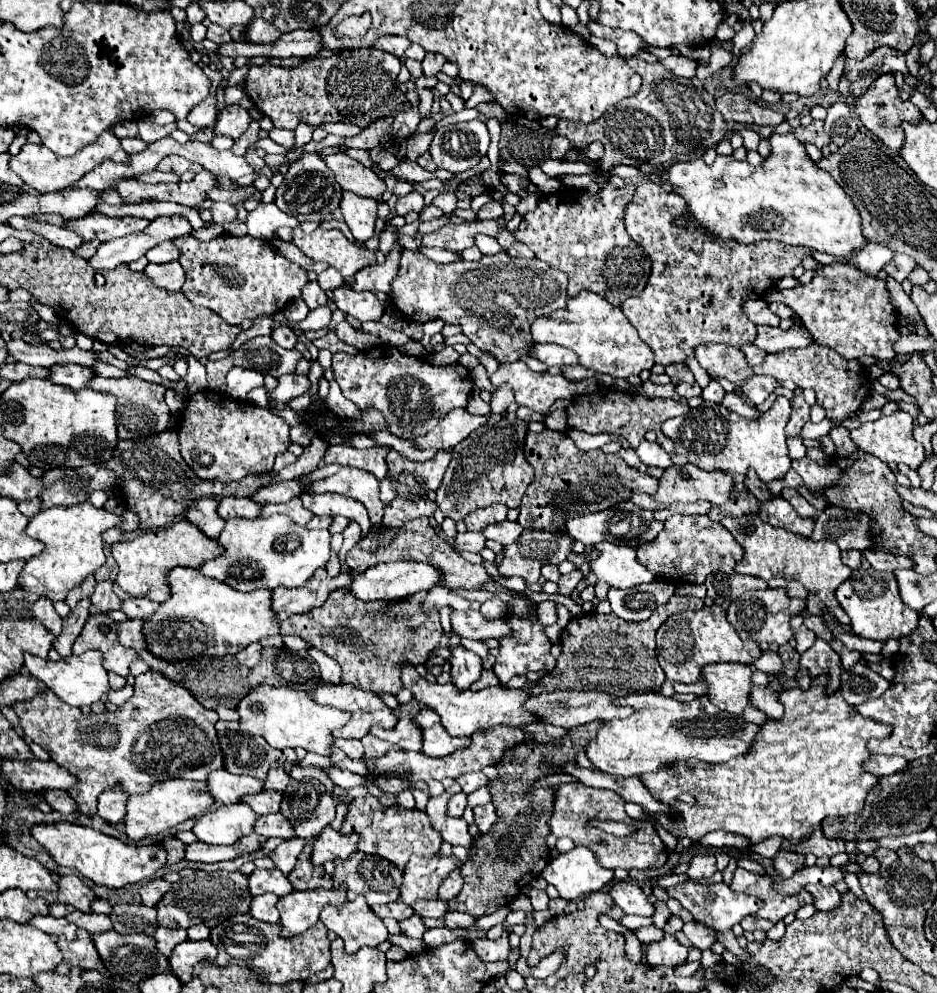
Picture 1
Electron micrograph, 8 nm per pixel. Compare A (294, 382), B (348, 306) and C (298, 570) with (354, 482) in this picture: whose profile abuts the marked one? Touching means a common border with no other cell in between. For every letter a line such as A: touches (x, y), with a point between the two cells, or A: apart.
A: apart
B: apart
C: apart

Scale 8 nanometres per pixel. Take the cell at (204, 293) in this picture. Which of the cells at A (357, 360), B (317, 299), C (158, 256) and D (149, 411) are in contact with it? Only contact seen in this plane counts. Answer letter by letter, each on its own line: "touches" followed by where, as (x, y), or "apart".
A: apart
B: touches (302, 288)
C: touches (175, 248)
D: apart

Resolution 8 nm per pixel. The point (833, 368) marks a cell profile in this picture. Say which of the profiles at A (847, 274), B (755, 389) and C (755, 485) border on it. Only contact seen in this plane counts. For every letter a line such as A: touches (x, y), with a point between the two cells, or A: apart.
A: touches (836, 350)
B: touches (767, 375)
C: apart

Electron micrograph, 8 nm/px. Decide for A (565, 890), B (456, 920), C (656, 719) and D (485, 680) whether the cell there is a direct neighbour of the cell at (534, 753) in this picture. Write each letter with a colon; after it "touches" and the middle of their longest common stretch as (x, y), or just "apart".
A: touches (545, 866)
B: touches (463, 912)
C: touches (592, 737)
D: apart

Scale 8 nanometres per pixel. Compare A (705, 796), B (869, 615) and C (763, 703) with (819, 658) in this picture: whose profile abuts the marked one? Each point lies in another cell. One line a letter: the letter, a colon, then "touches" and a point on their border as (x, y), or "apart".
A: touches (826, 684)
B: apart
C: apart

